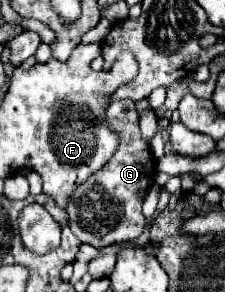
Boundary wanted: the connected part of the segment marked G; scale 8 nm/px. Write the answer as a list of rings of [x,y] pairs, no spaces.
[[[114,101],[108,107],[108,125],[120,133],[120,147],[112,159],[94,173],[84,185],[80,185],[66,205],[66,217],[72,233],[80,243],[94,245],[96,249],[130,243],[142,235],[146,219],[142,215],[142,201],[156,177],[154,159],[148,141],[142,137],[138,127],[138,113],[134,101]]]

